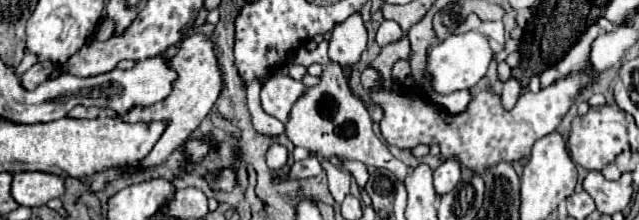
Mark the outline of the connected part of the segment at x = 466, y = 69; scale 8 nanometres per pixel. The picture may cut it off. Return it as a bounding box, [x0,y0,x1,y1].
[426,31,492,95]

